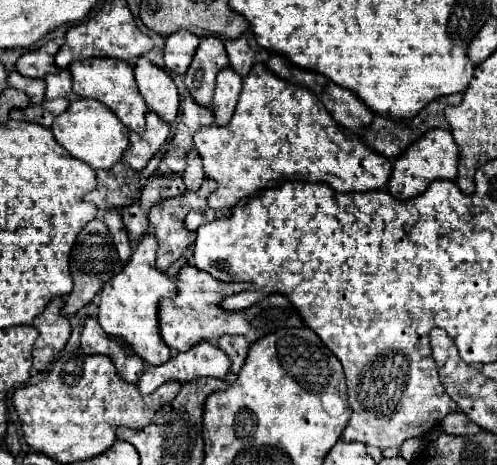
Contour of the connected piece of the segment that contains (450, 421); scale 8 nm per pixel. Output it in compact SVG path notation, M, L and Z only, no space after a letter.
M452 412L442 420L442 430L446 434L454 434L454 436L468 436L468 434L480 432L480 426L476 426L472 420L468 420L468 416L464 416L464 412Z

